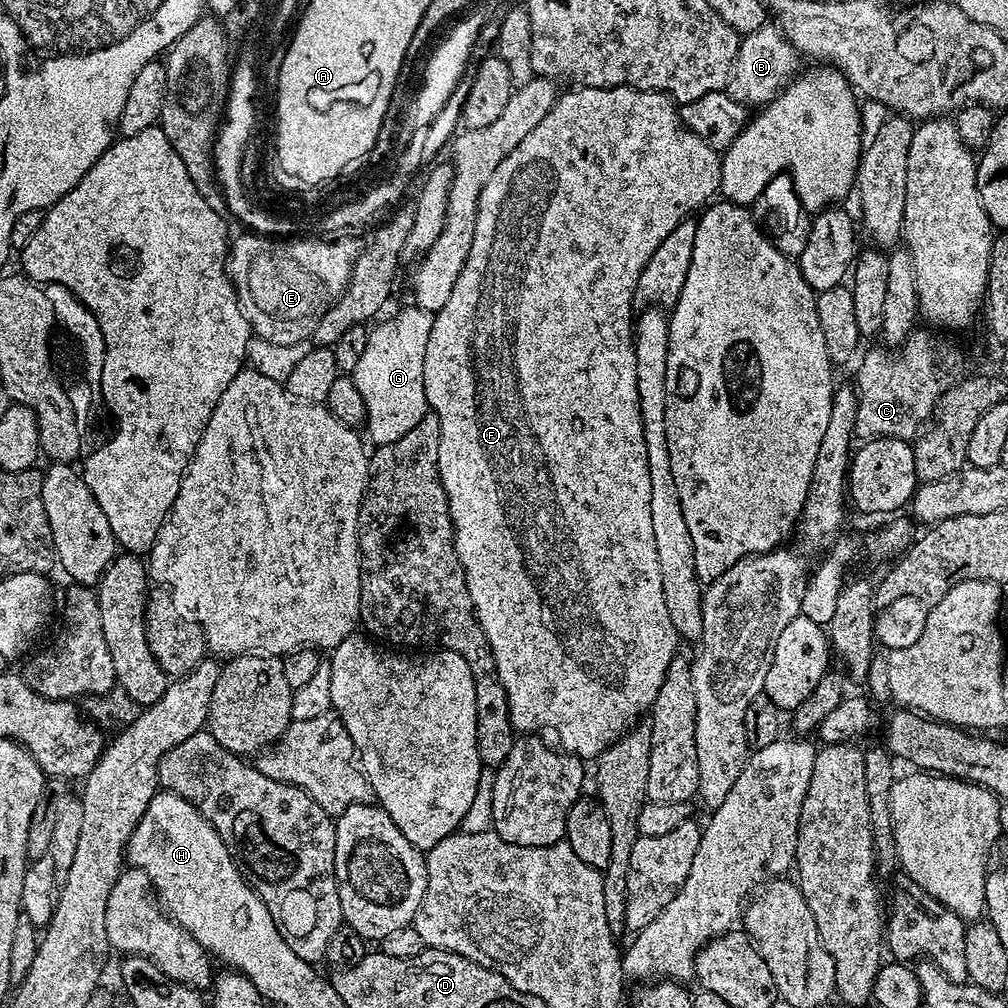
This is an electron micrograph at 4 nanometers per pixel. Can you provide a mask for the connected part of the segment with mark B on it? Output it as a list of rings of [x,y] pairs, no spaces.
[[[765,26],[747,33],[738,46],[738,58],[728,75],[727,91],[734,102],[745,106],[763,106],[774,99],[788,81],[797,75],[796,59],[798,53],[794,45],[776,26]]]

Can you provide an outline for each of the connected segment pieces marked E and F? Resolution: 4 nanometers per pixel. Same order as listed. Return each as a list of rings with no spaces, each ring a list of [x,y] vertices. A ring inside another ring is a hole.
[[[244,230],[237,240],[235,237],[231,241],[228,275],[236,287],[240,309],[259,339],[275,344],[302,344],[312,340],[326,310],[348,289],[362,246],[353,242],[326,245],[309,243],[305,238],[284,239]]]
[[[583,86],[572,91],[576,92],[561,91],[557,95],[556,105],[552,107],[550,114],[546,114],[546,118],[542,118],[542,122],[538,122],[538,126],[534,126],[534,130],[530,130],[530,134],[526,134],[526,138],[522,138],[522,142],[518,142],[518,146],[514,146],[514,150],[510,150],[506,158],[502,158],[498,170],[490,174],[486,186],[482,188],[482,194],[478,200],[478,222],[474,228],[474,242],[470,244],[466,266],[462,266],[462,274],[458,274],[458,282],[454,284],[454,294],[450,294],[446,306],[437,308],[434,312],[430,338],[426,344],[424,389],[429,409],[440,420],[438,470],[448,499],[452,532],[456,536],[456,553],[466,578],[466,590],[470,590],[470,602],[476,608],[476,617],[486,634],[486,642],[490,642],[498,678],[506,690],[512,726],[520,734],[547,734],[563,751],[581,758],[589,758],[588,756],[597,758],[651,709],[654,698],[658,698],[658,690],[662,690],[662,682],[666,678],[666,672],[670,670],[672,659],[678,655],[678,648],[676,648],[678,637],[674,630],[674,622],[670,622],[670,610],[666,610],[666,594],[662,594],[662,569],[658,566],[658,546],[654,542],[654,521],[650,515],[650,466],[648,465],[648,443],[644,437],[644,419],[640,413],[638,400],[638,358],[636,357],[632,299],[636,293],[638,278],[646,262],[650,262],[650,256],[654,254],[654,250],[658,250],[658,246],[666,242],[666,236],[683,220],[689,219],[697,210],[703,209],[713,199],[711,196],[720,192],[722,156],[680,123],[678,105],[665,92],[651,92],[630,87],[586,88]]]

